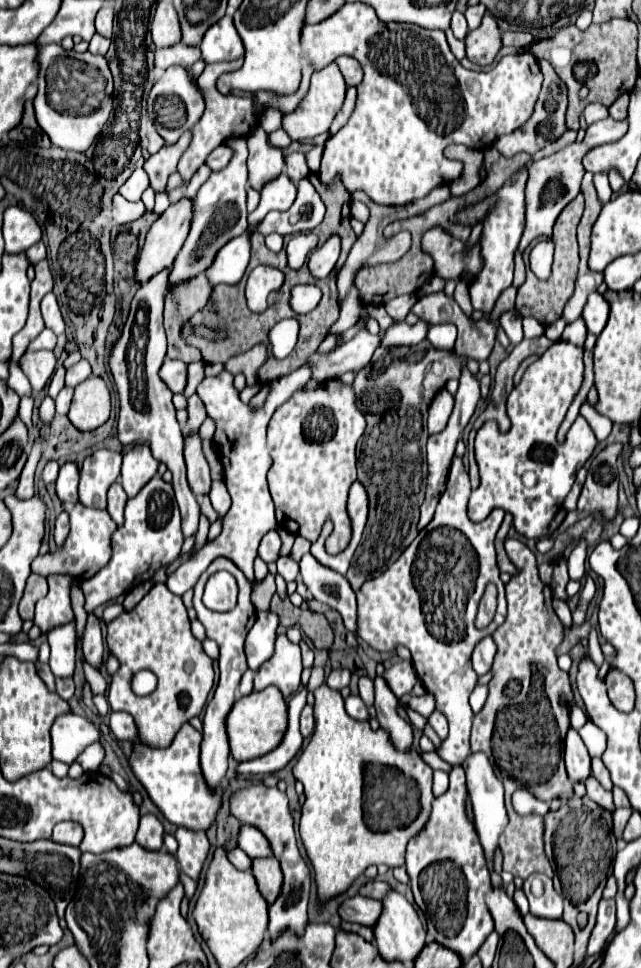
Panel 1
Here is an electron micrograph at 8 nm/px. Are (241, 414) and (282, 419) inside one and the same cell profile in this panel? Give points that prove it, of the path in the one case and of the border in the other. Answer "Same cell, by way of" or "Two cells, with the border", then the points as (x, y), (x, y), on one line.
Two cells, with the border (272, 458), (267, 446), (267, 428), (270, 419), (276, 412), (276, 409), (288, 401), (289, 396), (294, 391), (304, 386)

